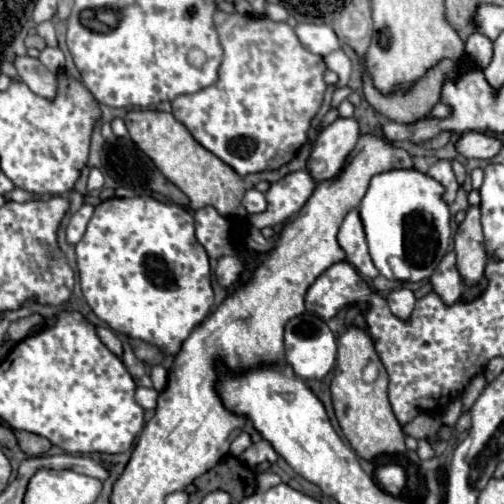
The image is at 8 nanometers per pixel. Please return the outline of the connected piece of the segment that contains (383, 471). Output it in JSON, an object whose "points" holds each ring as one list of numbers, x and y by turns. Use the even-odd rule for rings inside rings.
{"points":[[389,464,389,466,381,466,375,470,375,478,379,480,381,488,389,488,389,486,397,486,403,488,405,486,405,470,397,464]]}

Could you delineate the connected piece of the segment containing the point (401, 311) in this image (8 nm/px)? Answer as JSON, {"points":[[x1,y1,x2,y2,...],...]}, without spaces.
{"points":[[397,288,387,296,387,302,397,318,409,318,415,306,415,294,409,288]]}

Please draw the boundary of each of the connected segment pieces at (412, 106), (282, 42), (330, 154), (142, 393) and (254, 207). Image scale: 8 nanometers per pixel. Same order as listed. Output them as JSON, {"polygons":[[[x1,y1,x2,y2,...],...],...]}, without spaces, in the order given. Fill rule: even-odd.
{"polygons":[[[441,60,441,64,435,64,433,68,429,68,429,72,413,82,413,88,409,88,409,92,391,92,389,96,377,92,373,80,369,80,369,74,363,72,363,90,365,90,365,98,367,102,383,116,395,120,395,122,413,122,413,120,419,120,423,116,429,116,431,114,431,108,439,102,439,92,441,92,441,84,443,84,443,78,445,76,453,76,457,70,455,62,453,60]],[[217,10,215,28,225,52,219,66,219,80,195,94,177,96,171,102,173,114,181,124,187,126,191,136,201,146,211,150,237,174,245,176,281,168,297,154,303,144,307,144,307,130,311,128,311,120,321,108,327,90,323,79,327,66,321,56,311,54,307,48,303,48,303,44,297,40,295,30,285,22,273,22,269,18,249,18],[261,154,267,154,267,160,259,160]],[[337,118,333,124,321,130,311,160,307,164,309,174,315,182,333,178,349,152,355,148,359,138,359,122,357,118]],[[137,386,135,400,137,400,139,406,143,406,143,408,147,408,147,410,155,408,155,404,157,404,157,396,159,396,159,392,157,392,155,388,143,388,143,386]],[[251,188,243,196,243,206,249,214,257,214,257,212,263,212,267,208,267,202,265,202,265,196,259,190]]]}

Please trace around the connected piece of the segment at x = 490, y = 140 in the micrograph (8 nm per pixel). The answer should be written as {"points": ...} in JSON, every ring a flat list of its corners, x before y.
{"points":[[465,132,457,138,455,148,459,154,463,154,465,158,493,158,499,148,501,142,489,134,477,134,477,132]]}

